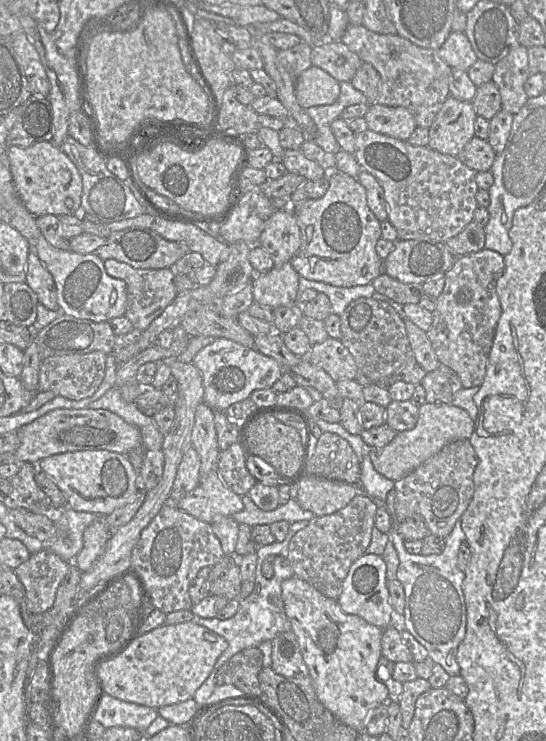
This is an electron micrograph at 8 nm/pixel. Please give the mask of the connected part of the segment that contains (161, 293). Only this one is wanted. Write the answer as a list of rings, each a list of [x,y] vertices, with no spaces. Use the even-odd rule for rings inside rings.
[[[107,259],[103,263],[108,275],[126,283],[127,300],[124,316],[129,319],[133,328],[145,330],[177,296],[173,266],[161,269],[137,269],[115,259]]]

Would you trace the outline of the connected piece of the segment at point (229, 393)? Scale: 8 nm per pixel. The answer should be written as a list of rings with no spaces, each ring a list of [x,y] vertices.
[[[227,338],[214,341],[194,356],[192,363],[200,371],[203,379],[203,400],[215,412],[225,412],[233,403],[242,402],[255,390],[272,388],[283,374],[278,362],[255,348],[248,348]]]

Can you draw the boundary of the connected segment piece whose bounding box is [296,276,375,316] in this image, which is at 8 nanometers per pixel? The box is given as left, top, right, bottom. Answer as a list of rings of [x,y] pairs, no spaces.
[[[299,276],[296,296],[297,304],[300,304],[301,293],[309,288],[316,290],[318,293],[326,294],[331,303],[332,313],[339,316],[352,301],[361,297],[371,298],[375,292],[374,286],[371,283],[352,287],[338,287]]]

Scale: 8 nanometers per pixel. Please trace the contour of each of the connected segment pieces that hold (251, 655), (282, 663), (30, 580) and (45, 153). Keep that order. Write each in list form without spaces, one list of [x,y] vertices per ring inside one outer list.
[[[249,647],[233,655],[218,670],[216,685],[231,684],[246,695],[262,695],[259,673],[263,668],[263,653]]]
[[[292,630],[278,633],[272,639],[271,668],[285,677],[309,675],[299,642]]]
[[[50,550],[31,554],[30,558],[14,569],[26,591],[30,613],[45,613],[55,602],[58,587],[70,569],[71,563]]]
[[[38,142],[29,147],[7,148],[10,171],[16,192],[25,208],[34,216],[80,215],[82,178],[69,157],[52,142]]]

